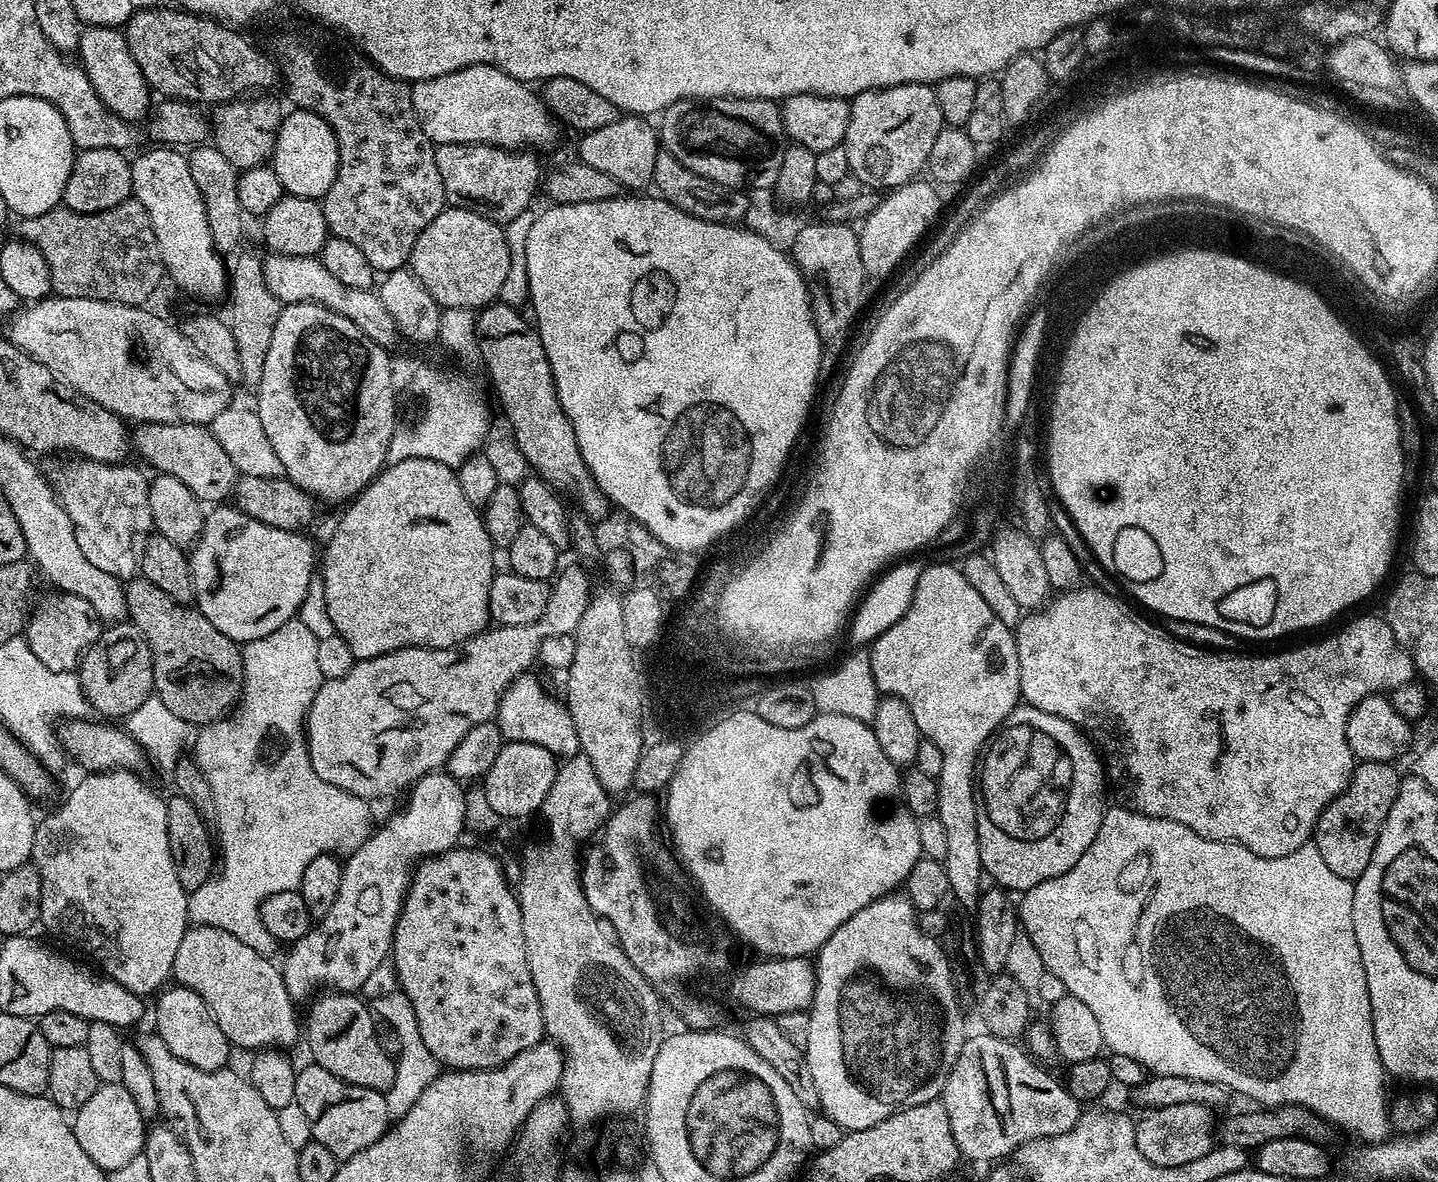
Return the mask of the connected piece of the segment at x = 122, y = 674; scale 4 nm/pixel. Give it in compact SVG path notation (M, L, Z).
M116 622L109 628L112 629L109 632L107 629L102 639L80 658L80 689L84 691L93 713L127 718L154 692L150 646L131 622Z

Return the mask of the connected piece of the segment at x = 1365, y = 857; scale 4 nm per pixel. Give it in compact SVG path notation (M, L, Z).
M1366 760L1357 763L1348 785L1328 803L1326 810L1322 810L1316 823L1314 843L1326 866L1330 866L1338 878L1354 882L1362 870L1366 870L1378 834L1386 822L1386 814L1390 814L1390 806L1394 806L1394 798L1398 798L1402 776L1396 773L1396 767L1392 762Z

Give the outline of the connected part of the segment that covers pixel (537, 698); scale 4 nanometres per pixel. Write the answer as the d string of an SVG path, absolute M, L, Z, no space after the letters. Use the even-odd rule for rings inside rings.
M533 673L519 676L504 692L496 721L503 737L509 741L534 742L548 749L558 758L577 756L580 752L578 734L565 703L550 696Z

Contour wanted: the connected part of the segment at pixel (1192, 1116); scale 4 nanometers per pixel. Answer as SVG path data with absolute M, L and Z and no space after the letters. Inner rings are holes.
M1182 1102L1180 1106L1151 1109L1136 1124L1136 1145L1138 1150L1142 1150L1142 1158L1150 1158L1154 1166L1182 1166L1185 1162L1194 1162L1194 1158L1202 1158L1202 1154L1206 1154L1214 1146L1212 1116L1214 1116L1213 1109L1194 1102Z

